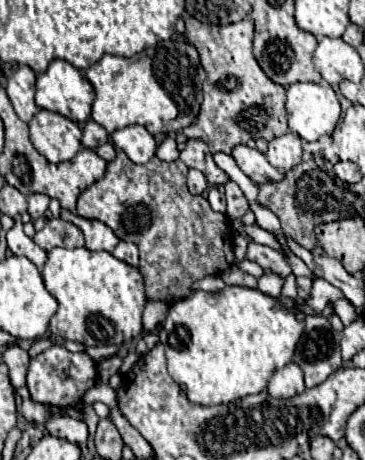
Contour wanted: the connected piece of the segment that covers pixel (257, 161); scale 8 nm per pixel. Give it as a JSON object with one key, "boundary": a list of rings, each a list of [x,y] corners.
{"boundary":[[[237,146],[231,154],[237,162],[237,166],[255,182],[281,182],[283,180],[283,172],[273,168],[267,158],[259,152],[259,150],[253,150],[249,146]]]}

